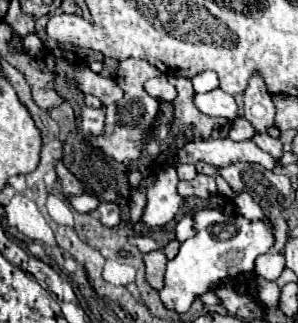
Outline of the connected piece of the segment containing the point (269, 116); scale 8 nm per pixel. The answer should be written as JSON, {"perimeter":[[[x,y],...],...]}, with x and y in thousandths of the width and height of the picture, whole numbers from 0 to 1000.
{"perimeter":[[[872,223],[846,229],[832,248],[819,285],[819,365],[859,396],[859,409],[893,409],[919,390],[919,316]]]}

